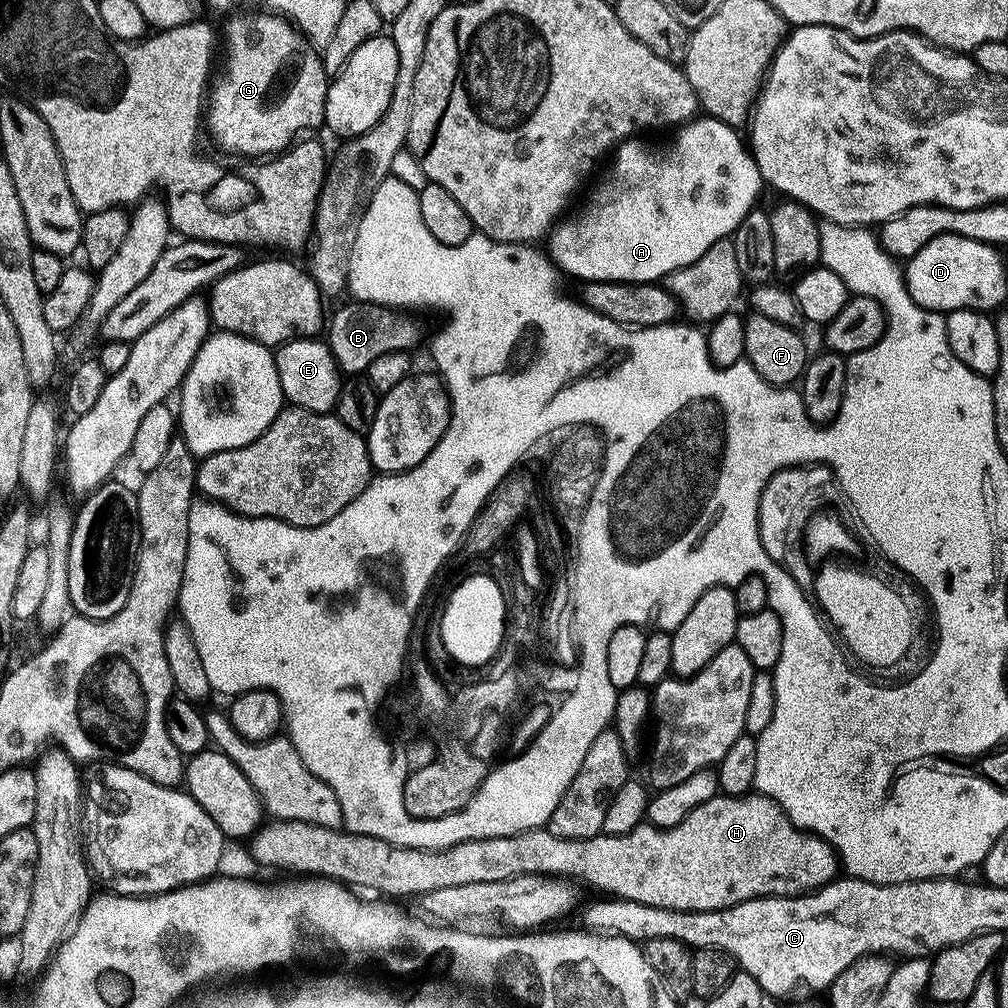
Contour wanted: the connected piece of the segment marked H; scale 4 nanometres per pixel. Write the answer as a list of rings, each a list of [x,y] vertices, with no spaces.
[[[721,794],[714,797],[710,802],[706,802],[706,806],[698,806],[698,810],[694,810],[694,814],[690,814],[690,818],[686,818],[686,822],[682,822],[673,828],[656,828],[653,824],[645,822],[625,836],[605,836],[601,834],[592,840],[556,840],[554,834],[551,832],[544,828],[535,828],[533,832],[519,832],[516,836],[499,836],[498,838],[490,838],[489,840],[471,840],[470,842],[462,842],[453,848],[444,848],[441,852],[427,852],[426,850],[418,850],[417,848],[400,848],[392,843],[392,841],[380,840],[377,836],[351,835],[344,830],[315,826],[313,823],[308,822],[285,820],[271,821],[263,825],[259,832],[251,839],[251,844],[253,858],[266,868],[293,869],[296,871],[293,873],[302,876],[323,876],[345,886],[355,886],[357,889],[373,888],[374,891],[381,892],[384,895],[381,897],[384,898],[396,898],[392,896],[413,896],[413,898],[419,898],[428,896],[438,890],[450,890],[458,886],[478,886],[478,882],[506,882],[519,876],[555,876],[562,880],[573,881],[580,886],[588,883],[590,887],[597,888],[600,891],[597,893],[603,894],[608,898],[629,900],[630,902],[638,902],[646,906],[665,908],[666,910],[674,910],[675,912],[717,912],[718,910],[733,908],[742,902],[750,902],[751,900],[770,900],[778,896],[807,896],[808,893],[816,892],[818,889],[826,887],[827,884],[831,884],[842,872],[840,857],[836,855],[836,851],[826,841],[812,835],[811,832],[803,832],[798,826],[794,826],[794,822],[790,822],[790,818],[784,813],[782,806],[778,806],[770,797],[759,794],[749,794],[746,796],[726,796]]]

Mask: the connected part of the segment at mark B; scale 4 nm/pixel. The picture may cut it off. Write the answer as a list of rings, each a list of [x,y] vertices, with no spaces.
[[[348,302],[345,308],[331,313],[326,328],[326,343],[334,354],[341,373],[356,378],[366,374],[370,366],[391,352],[408,352],[416,340],[416,328],[407,320],[405,313],[391,308],[382,308],[378,304]]]

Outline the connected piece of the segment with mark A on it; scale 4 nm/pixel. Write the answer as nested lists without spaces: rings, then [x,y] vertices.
[[[697,118],[675,133],[676,141],[669,148],[651,148],[640,138],[625,140],[614,153],[612,169],[593,190],[588,208],[573,220],[556,225],[550,237],[552,263],[561,273],[577,276],[580,282],[654,284],[698,262],[710,246],[735,236],[742,218],[761,203],[760,191],[766,188],[756,159],[740,135],[721,120]]]

